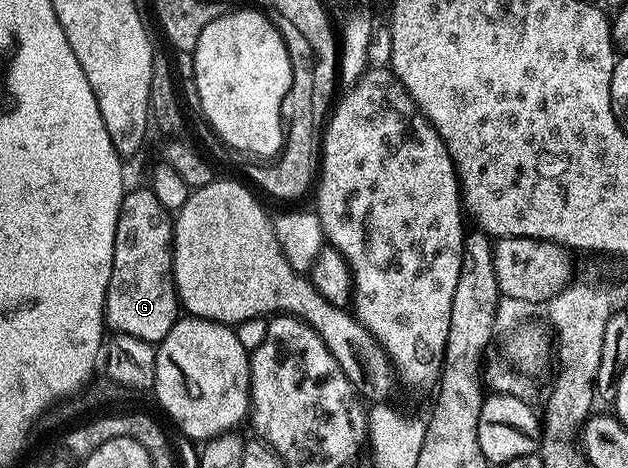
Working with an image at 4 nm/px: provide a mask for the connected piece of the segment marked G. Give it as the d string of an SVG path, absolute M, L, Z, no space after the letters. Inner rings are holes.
M152 187L137 188L134 192L133 189L126 191L117 219L113 265L105 299L105 323L114 333L131 334L156 346L169 333L173 323L179 319L177 283L173 281L174 223L170 209L165 208L163 202L159 202L159 198L155 198Z

